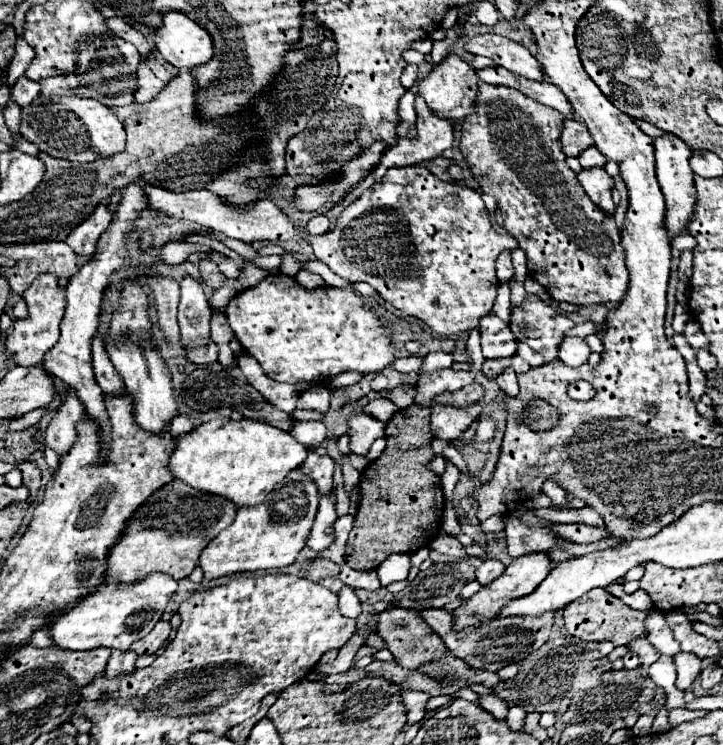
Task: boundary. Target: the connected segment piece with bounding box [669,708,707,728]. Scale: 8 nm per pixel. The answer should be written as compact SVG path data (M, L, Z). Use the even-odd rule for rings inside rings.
M677 708L677 710L669 710L669 724L671 728L687 722L687 720L693 720L693 718L699 718L699 716L705 716L707 712L705 710L687 710L687 708Z

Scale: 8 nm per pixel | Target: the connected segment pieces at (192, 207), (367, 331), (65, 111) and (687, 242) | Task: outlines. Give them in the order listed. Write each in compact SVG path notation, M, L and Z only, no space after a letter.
M149 186L145 188L145 194L149 196L149 210L163 212L173 218L183 218L197 222L213 232L221 232L229 238L237 238L243 242L255 242L255 240L267 240L267 242L289 242L295 240L295 224L271 202L271 200L261 200L257 204L249 204L245 208L237 208L233 204L227 204L219 196L207 192L207 190L197 190L197 192L183 192L175 194L159 186Z
M269 274L261 284L239 292L225 308L225 316L245 352L253 356L261 364L263 372L277 382L327 384L329 378L341 372L381 372L395 360L395 348L391 346L391 330L387 330L383 318L375 314L375 310L353 290L329 286L307 290L293 276Z
M37 96L23 108L21 136L53 158L91 162L97 156L111 156L125 148L125 128L121 120L99 100L79 96Z
M681 234L681 238L677 236L673 242L671 242L671 248L673 250L693 250L697 246L697 240L691 236L691 234Z

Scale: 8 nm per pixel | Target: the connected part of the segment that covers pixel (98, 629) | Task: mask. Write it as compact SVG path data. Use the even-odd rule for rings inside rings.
M151 572L149 576L137 580L137 584L125 584L125 588L117 588L117 584L103 584L95 594L87 596L75 608L59 616L49 632L53 634L55 646L65 650L93 650L99 646L129 650L135 640L145 638L161 620L169 598L175 592L177 580L165 576L163 572Z

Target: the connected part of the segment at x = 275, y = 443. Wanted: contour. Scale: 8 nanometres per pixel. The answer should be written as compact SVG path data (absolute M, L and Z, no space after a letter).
M215 418L215 420L201 424L199 428L191 430L189 434L177 438L177 448L171 454L169 468L175 478L187 482L193 488L199 488L199 490L205 490L211 494L219 494L219 496L235 502L237 506L257 506L275 488L275 484L279 484L293 468L299 468L305 462L307 452L309 450L303 444L299 444L289 432L283 432L265 422L247 420L247 418L243 418L239 422L235 422L231 418Z

